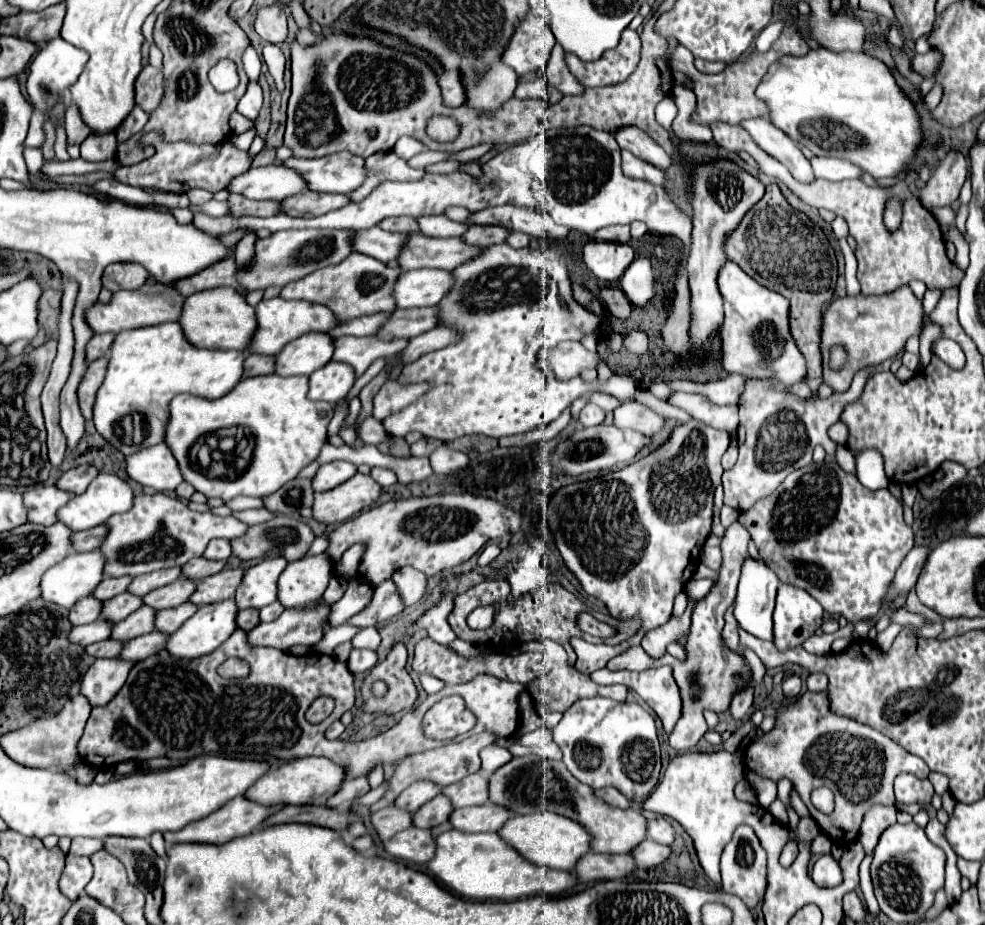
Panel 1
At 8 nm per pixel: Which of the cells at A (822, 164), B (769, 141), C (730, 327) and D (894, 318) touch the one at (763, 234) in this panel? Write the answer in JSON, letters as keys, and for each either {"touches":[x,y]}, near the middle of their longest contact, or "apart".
{"A":"apart","B":"apart","C":{"touches":[787,312]},"D":{"touches":[819,339]}}

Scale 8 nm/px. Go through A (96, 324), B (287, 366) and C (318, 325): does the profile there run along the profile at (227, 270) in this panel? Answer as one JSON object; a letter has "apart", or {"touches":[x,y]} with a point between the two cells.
{"A":{"touches":[177,291]},"B":"apart","C":"apart"}

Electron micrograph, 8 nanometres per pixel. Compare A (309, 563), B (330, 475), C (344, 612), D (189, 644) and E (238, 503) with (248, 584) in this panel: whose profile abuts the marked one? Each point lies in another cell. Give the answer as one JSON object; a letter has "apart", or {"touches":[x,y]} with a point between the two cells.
{"A":{"touches":[277,578]},"B":"apart","C":"apart","D":{"touches":[235,603]},"E":"apart"}

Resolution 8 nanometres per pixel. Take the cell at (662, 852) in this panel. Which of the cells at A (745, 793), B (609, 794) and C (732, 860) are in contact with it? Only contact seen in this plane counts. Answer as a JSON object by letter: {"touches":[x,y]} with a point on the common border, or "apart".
{"A":"apart","B":"apart","C":"apart"}

